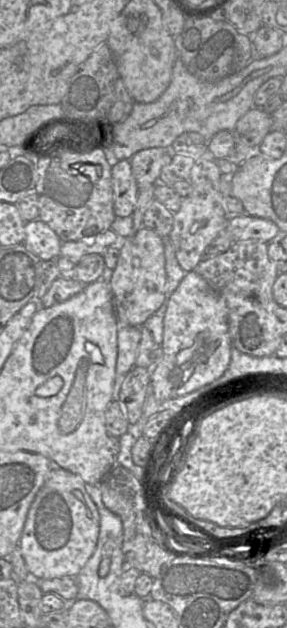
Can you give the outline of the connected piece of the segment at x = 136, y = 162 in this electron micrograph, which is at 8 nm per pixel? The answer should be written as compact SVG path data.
M149 148L136 153L130 163L139 188L157 184L163 166L172 162L172 155L171 150L165 148Z

